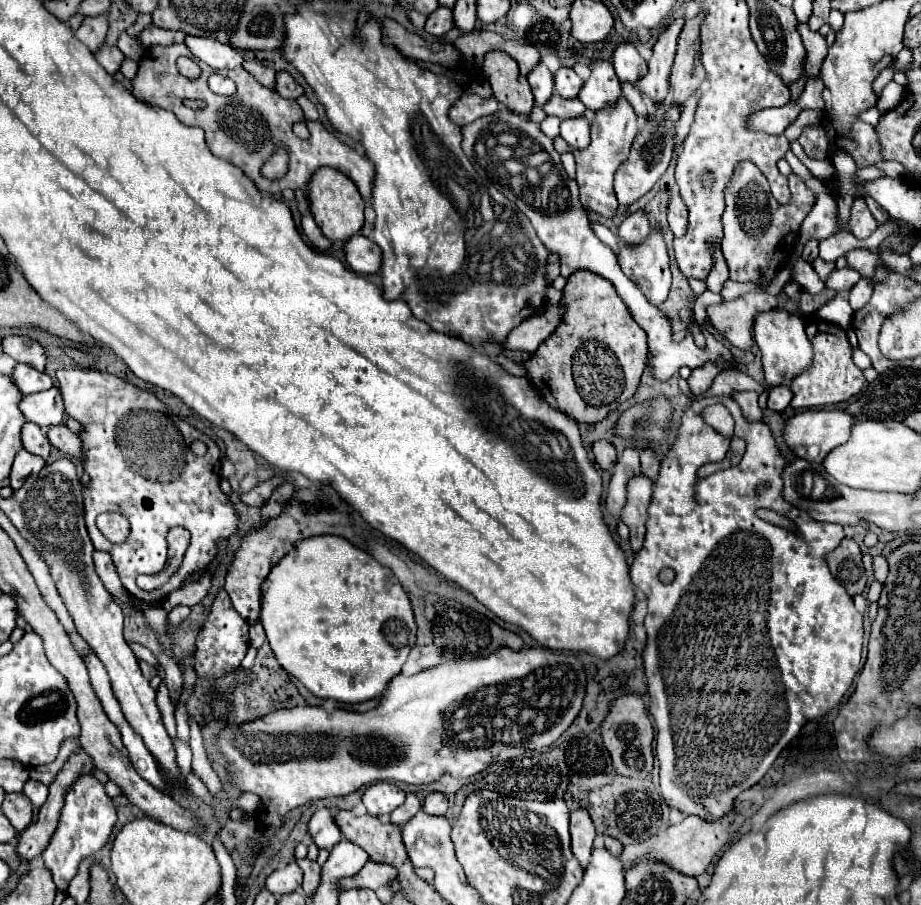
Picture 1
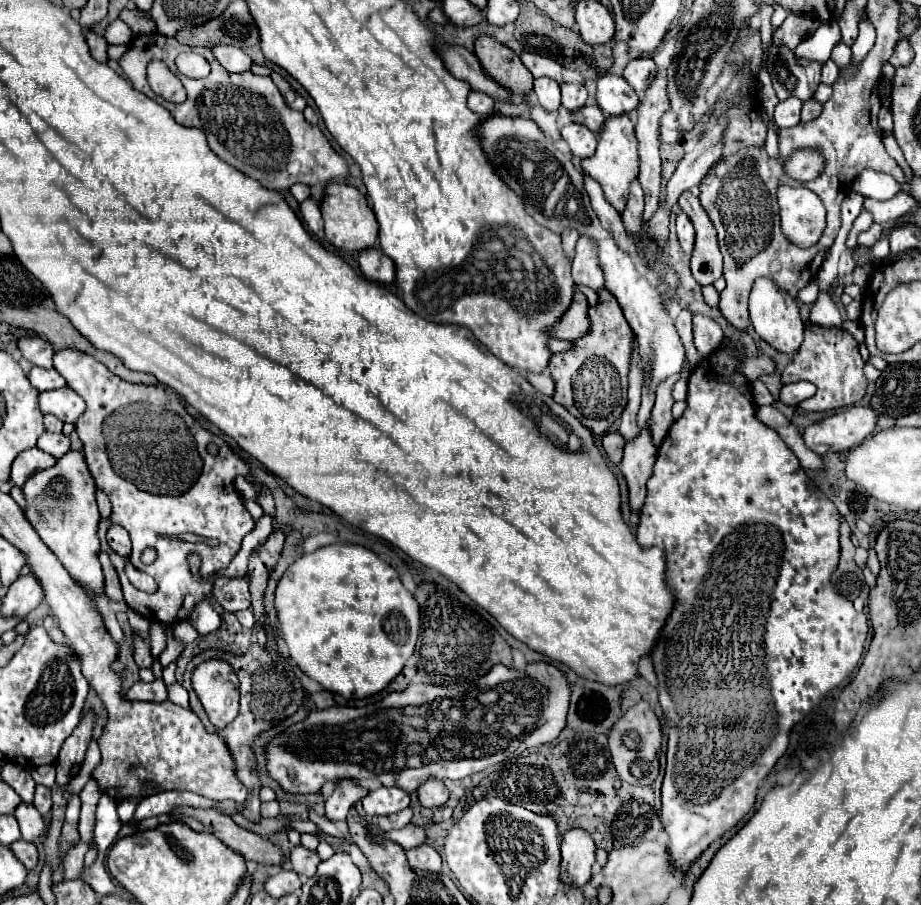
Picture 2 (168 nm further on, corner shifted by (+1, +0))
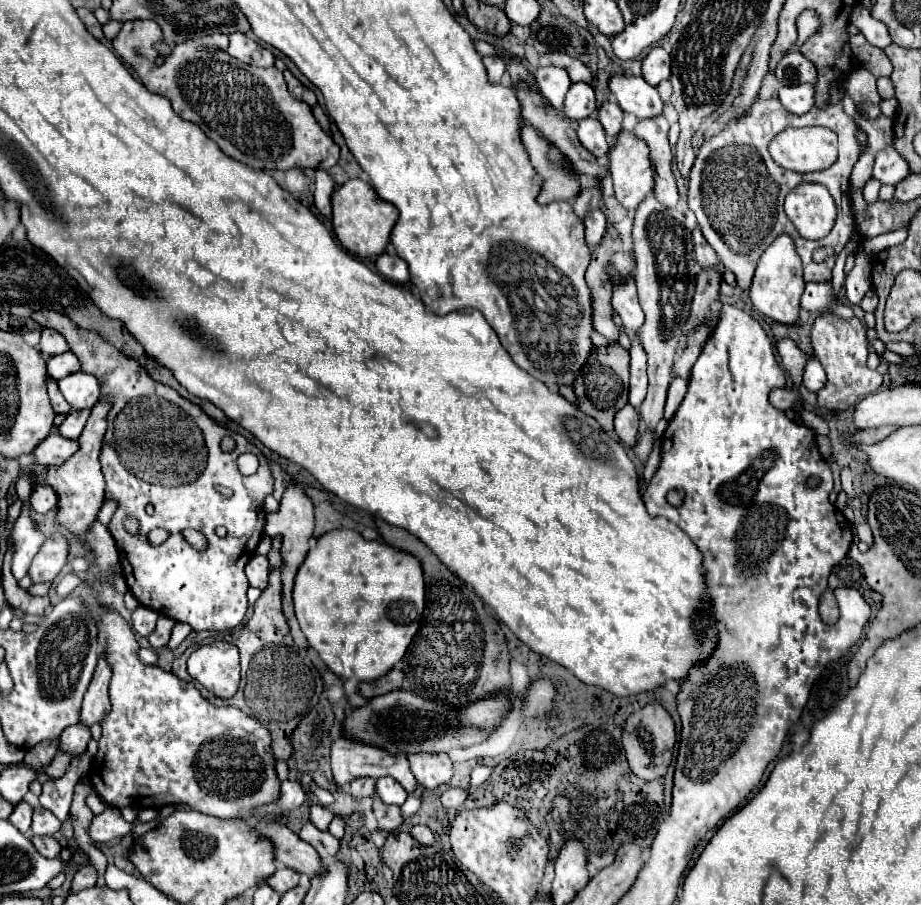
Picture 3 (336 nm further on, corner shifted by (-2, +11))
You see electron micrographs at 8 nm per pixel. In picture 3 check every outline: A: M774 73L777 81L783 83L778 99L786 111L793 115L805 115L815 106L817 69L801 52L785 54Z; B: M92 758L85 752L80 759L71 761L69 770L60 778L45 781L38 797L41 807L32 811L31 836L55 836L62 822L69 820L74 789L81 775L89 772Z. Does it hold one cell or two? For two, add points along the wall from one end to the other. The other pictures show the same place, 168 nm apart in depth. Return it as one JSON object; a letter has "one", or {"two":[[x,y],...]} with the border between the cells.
{"A":{"two":[[814,85],[799,83],[785,84],[783,86]]},"B":{"two":[[41,806],[50,810],[61,822]]}}

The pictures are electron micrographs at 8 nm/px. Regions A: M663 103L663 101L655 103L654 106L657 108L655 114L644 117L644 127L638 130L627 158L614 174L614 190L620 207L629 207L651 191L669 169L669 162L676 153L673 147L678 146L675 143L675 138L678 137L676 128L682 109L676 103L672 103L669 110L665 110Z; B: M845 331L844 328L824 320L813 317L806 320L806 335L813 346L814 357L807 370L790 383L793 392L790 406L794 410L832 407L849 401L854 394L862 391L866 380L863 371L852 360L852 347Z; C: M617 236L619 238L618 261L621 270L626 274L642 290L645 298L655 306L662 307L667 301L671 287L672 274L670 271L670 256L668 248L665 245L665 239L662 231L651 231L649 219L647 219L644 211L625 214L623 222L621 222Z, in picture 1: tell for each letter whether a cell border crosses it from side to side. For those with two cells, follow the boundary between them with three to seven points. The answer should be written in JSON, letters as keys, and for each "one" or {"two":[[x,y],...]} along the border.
{"A":"one","B":"one","C":{"two":[[651,231],[642,242],[631,246],[622,240],[620,241]]}}

